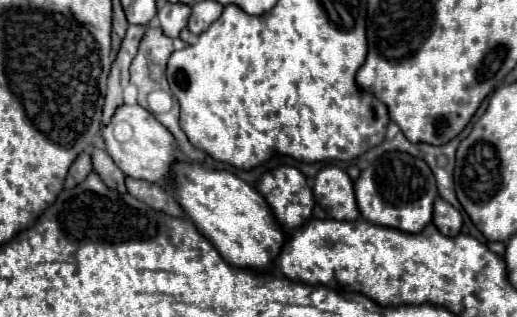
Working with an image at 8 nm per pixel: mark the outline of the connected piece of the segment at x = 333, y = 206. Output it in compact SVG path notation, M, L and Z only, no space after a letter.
M327 166L315 176L313 194L317 204L335 220L359 220L353 180L337 166Z

